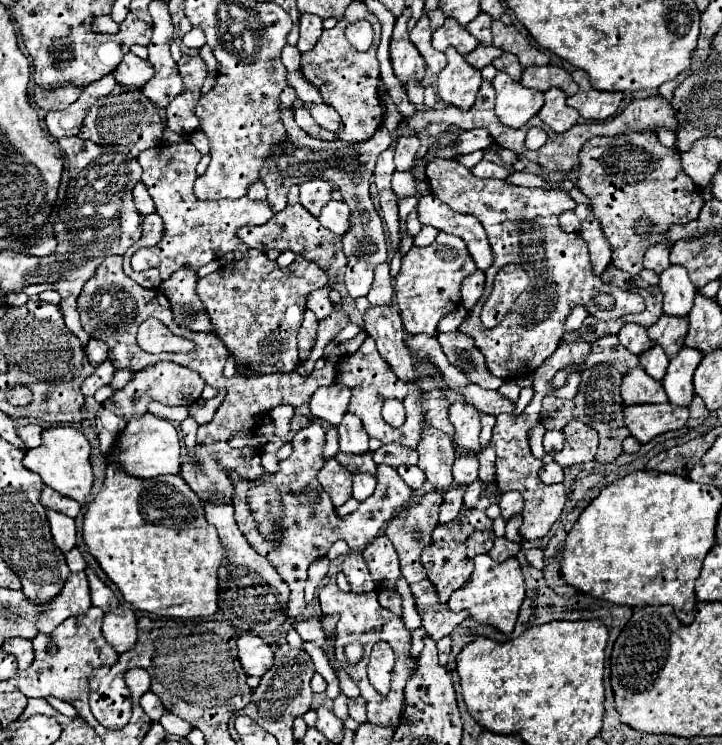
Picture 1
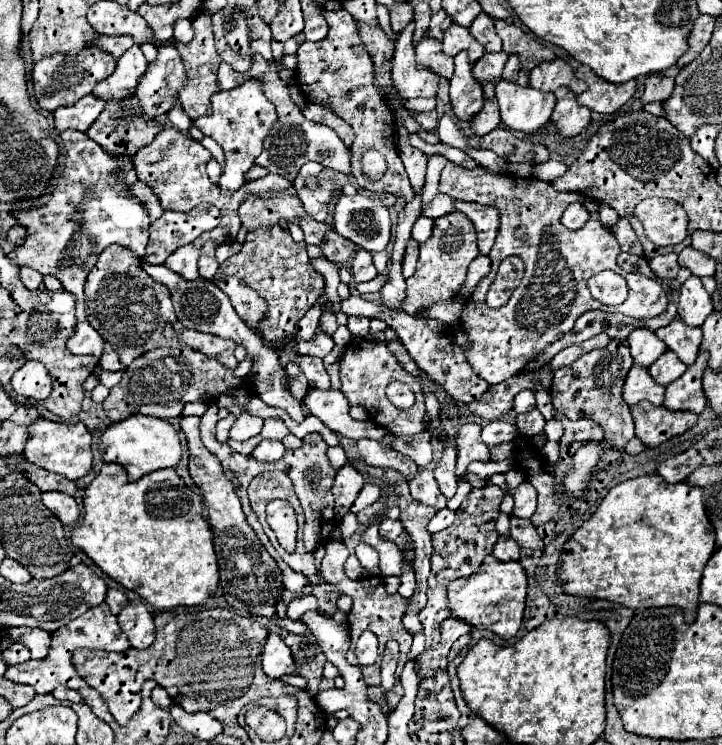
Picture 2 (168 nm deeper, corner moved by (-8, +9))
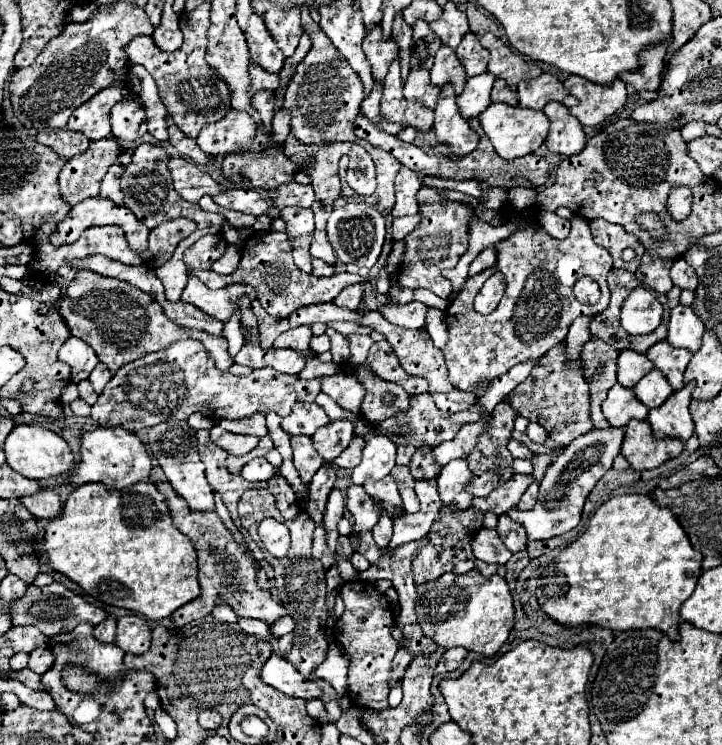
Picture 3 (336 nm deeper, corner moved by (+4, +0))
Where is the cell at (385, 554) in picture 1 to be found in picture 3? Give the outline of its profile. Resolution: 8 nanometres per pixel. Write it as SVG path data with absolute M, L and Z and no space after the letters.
M384 513L384 515L378 519L378 523L376 523L374 529L372 529L372 535L374 535L374 541L376 541L376 545L378 545L380 549L384 549L384 547L388 545L390 537L392 537L392 519L390 519L390 515Z

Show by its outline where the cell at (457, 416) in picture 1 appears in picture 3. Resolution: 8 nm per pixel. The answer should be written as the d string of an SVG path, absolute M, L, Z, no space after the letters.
M466 459L450 461L442 473L438 475L440 499L444 505L456 505L458 509L468 509L472 505L474 495L466 491L466 485L472 481L472 471Z

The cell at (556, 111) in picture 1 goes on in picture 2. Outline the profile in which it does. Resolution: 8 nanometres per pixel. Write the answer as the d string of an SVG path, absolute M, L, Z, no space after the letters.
M558 88L554 96L556 108L552 114L552 122L556 126L556 132L564 138L578 136L592 122L590 110L576 102L576 94L570 88Z

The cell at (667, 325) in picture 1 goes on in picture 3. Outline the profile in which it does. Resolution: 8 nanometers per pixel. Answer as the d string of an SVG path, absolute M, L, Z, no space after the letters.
M660 341L660 343L654 343L646 351L646 357L654 363L656 369L660 369L666 375L672 389L682 389L684 387L682 373L684 373L686 365L692 357L690 349L676 349L668 341Z

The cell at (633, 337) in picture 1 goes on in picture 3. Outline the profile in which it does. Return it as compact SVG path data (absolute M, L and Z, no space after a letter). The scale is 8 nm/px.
M622 351L616 365L618 365L618 383L626 387L634 387L652 369L652 361L648 361L644 353L636 351Z

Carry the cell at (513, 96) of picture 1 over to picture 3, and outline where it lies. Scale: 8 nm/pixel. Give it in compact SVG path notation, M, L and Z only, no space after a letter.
M490 103L486 107L486 111L482 111L478 115L478 119L480 119L484 133L492 141L496 153L506 161L534 153L544 143L544 139L548 135L548 117L544 115L544 111L526 109L522 105L512 107L512 105L506 105L506 103Z

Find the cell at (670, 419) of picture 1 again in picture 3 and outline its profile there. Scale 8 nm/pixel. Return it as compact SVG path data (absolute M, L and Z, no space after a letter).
M632 419L626 425L622 455L636 471L658 467L664 461L680 455L682 449L684 449L684 441L680 437L664 437L662 441L656 439L648 421Z

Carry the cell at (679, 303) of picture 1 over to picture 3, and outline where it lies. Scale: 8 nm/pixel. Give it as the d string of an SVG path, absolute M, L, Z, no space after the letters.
M678 305L672 309L668 323L668 337L666 337L672 347L684 347L694 351L696 347L700 347L702 333L704 333L704 323L698 319L692 307Z

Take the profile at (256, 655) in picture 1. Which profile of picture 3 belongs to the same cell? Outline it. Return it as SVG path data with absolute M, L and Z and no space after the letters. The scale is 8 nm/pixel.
M272 653L260 669L260 681L290 697L320 697L320 689L310 679L304 679L284 657L276 653Z

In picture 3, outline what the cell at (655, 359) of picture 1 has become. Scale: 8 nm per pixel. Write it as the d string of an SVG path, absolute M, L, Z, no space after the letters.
M652 369L648 375L644 375L636 383L636 387L632 391L648 409L654 409L656 405L662 405L670 397L672 387L668 385L668 381L666 381L664 373L660 373L660 369Z

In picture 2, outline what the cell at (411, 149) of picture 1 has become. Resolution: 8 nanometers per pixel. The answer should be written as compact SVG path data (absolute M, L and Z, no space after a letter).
M410 144L400 146L398 154L400 154L402 162L404 162L404 168L406 168L406 172L408 172L408 178L410 178L410 184L412 184L414 192L416 192L416 194L422 194L428 156L422 154L418 148L414 148L414 146L410 146Z

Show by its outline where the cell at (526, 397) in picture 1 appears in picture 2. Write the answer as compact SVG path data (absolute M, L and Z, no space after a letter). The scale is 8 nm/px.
M538 408L530 410L528 414L518 414L518 430L522 434L526 434L526 436L538 436L538 434L542 434L544 424L546 424L546 420L540 414Z

